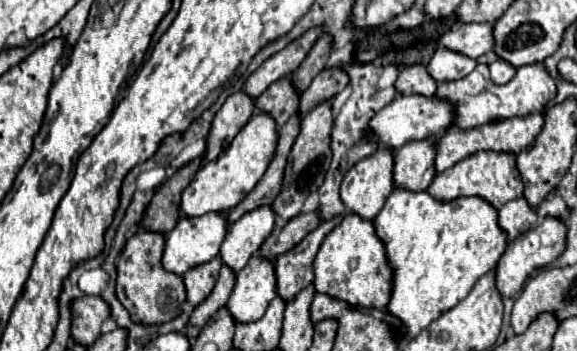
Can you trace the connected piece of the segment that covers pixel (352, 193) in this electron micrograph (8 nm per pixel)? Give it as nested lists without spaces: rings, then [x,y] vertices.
[[[382,146],[370,158],[364,158],[362,162],[354,164],[346,172],[346,176],[342,180],[342,186],[340,186],[340,198],[346,206],[346,210],[358,214],[364,220],[376,218],[376,214],[382,210],[388,194],[394,188],[394,184],[392,184],[392,166],[394,166],[394,156],[392,156],[390,150],[382,150]]]

